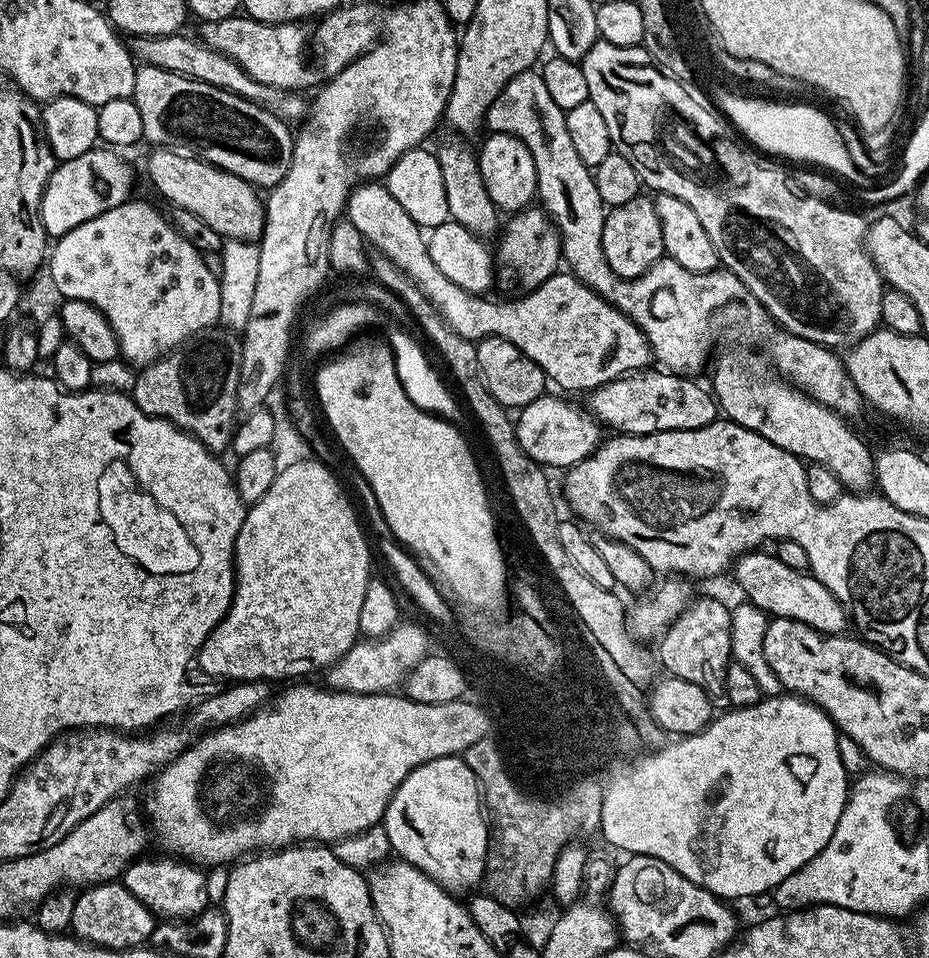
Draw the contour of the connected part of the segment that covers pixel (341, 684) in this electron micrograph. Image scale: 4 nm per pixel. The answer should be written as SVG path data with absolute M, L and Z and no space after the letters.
M400 622L387 635L380 639L361 639L355 644L342 659L337 660L331 668L327 669L326 680L327 687L335 688L338 692L357 692L358 694L378 694L386 692L395 693L397 689L403 685L404 680L410 674L410 670L414 670L414 666L418 666L418 662L422 662L422 658L429 655L428 636L416 624L405 624Z

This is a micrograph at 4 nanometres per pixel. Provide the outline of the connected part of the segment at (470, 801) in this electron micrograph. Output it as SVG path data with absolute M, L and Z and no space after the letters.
M460 756L434 758L410 770L410 774L406 774L406 778L390 798L388 809L384 811L382 827L386 830L386 838L390 838L392 852L399 859L410 862L418 870L422 870L431 880L441 884L447 892L471 893L471 888L483 881L490 825L486 819L486 809L482 803L474 770L470 770L470 766L466 766L466 762Z

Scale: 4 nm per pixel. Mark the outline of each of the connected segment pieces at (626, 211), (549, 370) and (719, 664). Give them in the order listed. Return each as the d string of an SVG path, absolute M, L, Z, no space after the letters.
M641 194L630 202L611 209L604 217L602 230L602 250L606 254L606 262L614 274L623 280L633 280L656 265L665 255L662 242L662 222L658 222L658 210L655 199Z
M365 182L356 185L348 195L346 219L356 227L358 234L362 234L369 249L390 258L390 262L394 262L394 266L405 272L418 286L418 290L422 290L422 294L430 298L430 302L439 310L440 317L450 326L450 330L454 330L454 334L473 342L482 341L488 336L497 336L506 342L514 342L514 346L518 346L518 350L522 350L526 358L538 362L538 366L551 383L553 380L558 387L565 388L560 389L565 393L587 394L593 388L616 380L619 376L647 369L648 360L653 359L652 347L648 344L643 330L629 316L622 314L622 310L603 300L597 292L590 290L590 286L586 286L567 270L557 271L556 275L546 278L542 286L525 291L520 294L524 296L518 297L517 300L508 300L505 304L495 304L494 301L487 300L489 298L487 295L462 290L462 286L450 282L450 278L446 278L446 274L442 274L442 270L434 266L425 229L416 225L414 218L410 218L406 210L402 210L402 205L383 183Z
M705 594L693 599L681 616L668 627L663 636L659 637L658 660L663 671L669 676L677 676L686 682L694 682L694 686L702 686L702 690L706 690L708 696L723 697L726 670L729 664L733 663L731 614L731 607Z

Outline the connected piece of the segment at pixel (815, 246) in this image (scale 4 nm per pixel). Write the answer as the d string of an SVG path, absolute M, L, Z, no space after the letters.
M597 39L582 63L588 98L598 106L610 129L613 149L638 170L638 178L645 189L653 188L656 194L674 194L674 198L682 198L682 202L698 214L706 234L710 234L710 242L714 242L714 250L718 250L720 264L758 298L775 323L803 340L833 350L847 349L877 331L885 289L868 288L868 276L859 260L860 255L865 255L865 243L861 237L852 240L851 223L837 222L835 204L816 206L792 196L792 192L784 188L784 180L780 172L772 168L768 156L752 146L743 148L736 141L738 136L732 124L715 111L703 108L683 83L650 62L643 46L623 48L614 46L614 42Z

